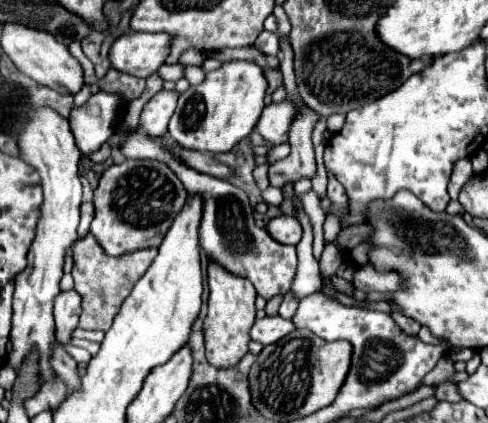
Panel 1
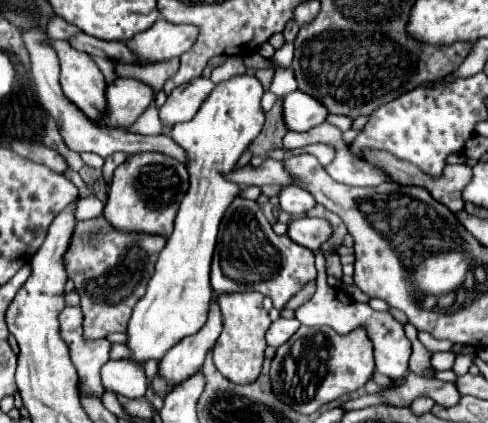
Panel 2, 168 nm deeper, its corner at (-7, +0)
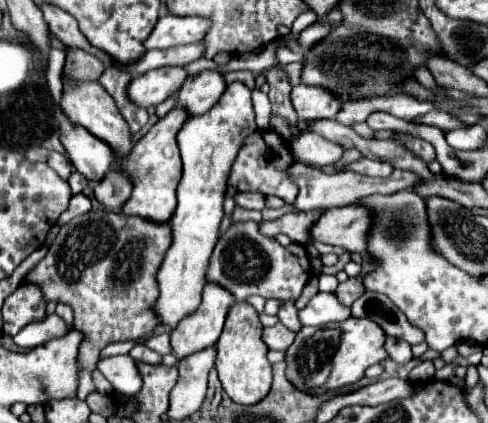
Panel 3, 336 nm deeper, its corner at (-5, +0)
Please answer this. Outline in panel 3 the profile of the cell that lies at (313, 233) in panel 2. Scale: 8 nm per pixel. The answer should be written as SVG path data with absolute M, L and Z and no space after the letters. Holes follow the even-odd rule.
M364 205L328 209L312 229L312 241L338 245L350 253L364 253L372 229L372 211Z

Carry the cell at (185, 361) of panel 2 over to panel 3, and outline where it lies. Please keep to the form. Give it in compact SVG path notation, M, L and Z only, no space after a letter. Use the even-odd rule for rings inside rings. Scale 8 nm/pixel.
M208 281L204 285L204 291L202 291L202 303L198 305L198 309L190 315L186 315L178 327L170 333L170 343L172 343L172 353L178 357L178 359L184 359L188 357L190 353L196 353L200 349L206 349L210 345L214 345L222 333L222 327L224 327L224 321L226 321L226 315L228 315L228 309L234 305L234 295L224 289L222 285L216 285L212 281Z

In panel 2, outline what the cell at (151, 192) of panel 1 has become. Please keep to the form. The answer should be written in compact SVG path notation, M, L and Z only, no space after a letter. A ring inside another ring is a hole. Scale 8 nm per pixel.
M156 153L130 155L114 171L114 177L108 187L104 217L116 231L168 237L172 233L172 223L186 189L188 169L182 163Z

